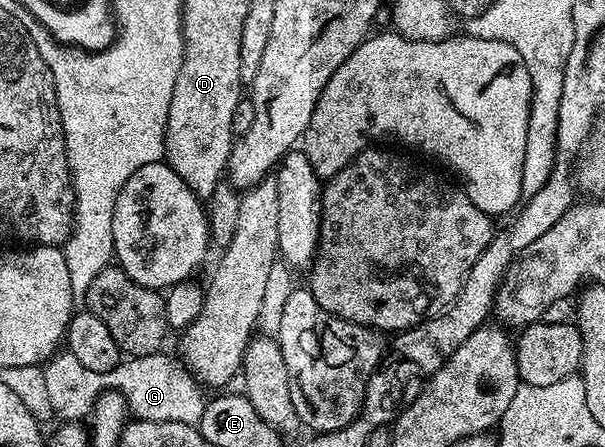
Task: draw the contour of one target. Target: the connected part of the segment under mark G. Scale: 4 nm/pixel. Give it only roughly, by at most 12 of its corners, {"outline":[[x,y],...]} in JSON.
{"outline":[[158,351],[108,373],[58,352],[44,366],[55,415],[83,421],[106,391],[149,421],[198,426],[194,375]]}

